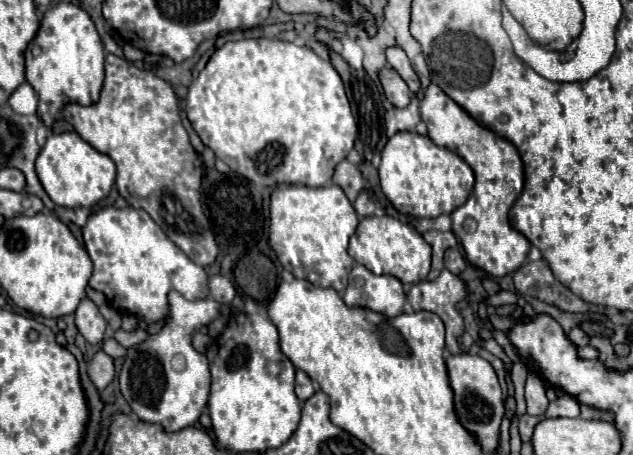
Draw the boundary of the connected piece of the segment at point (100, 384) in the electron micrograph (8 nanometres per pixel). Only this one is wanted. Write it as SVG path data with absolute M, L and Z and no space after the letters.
M98 351L90 361L88 361L88 377L92 379L94 387L102 391L114 377L114 361L104 353Z

